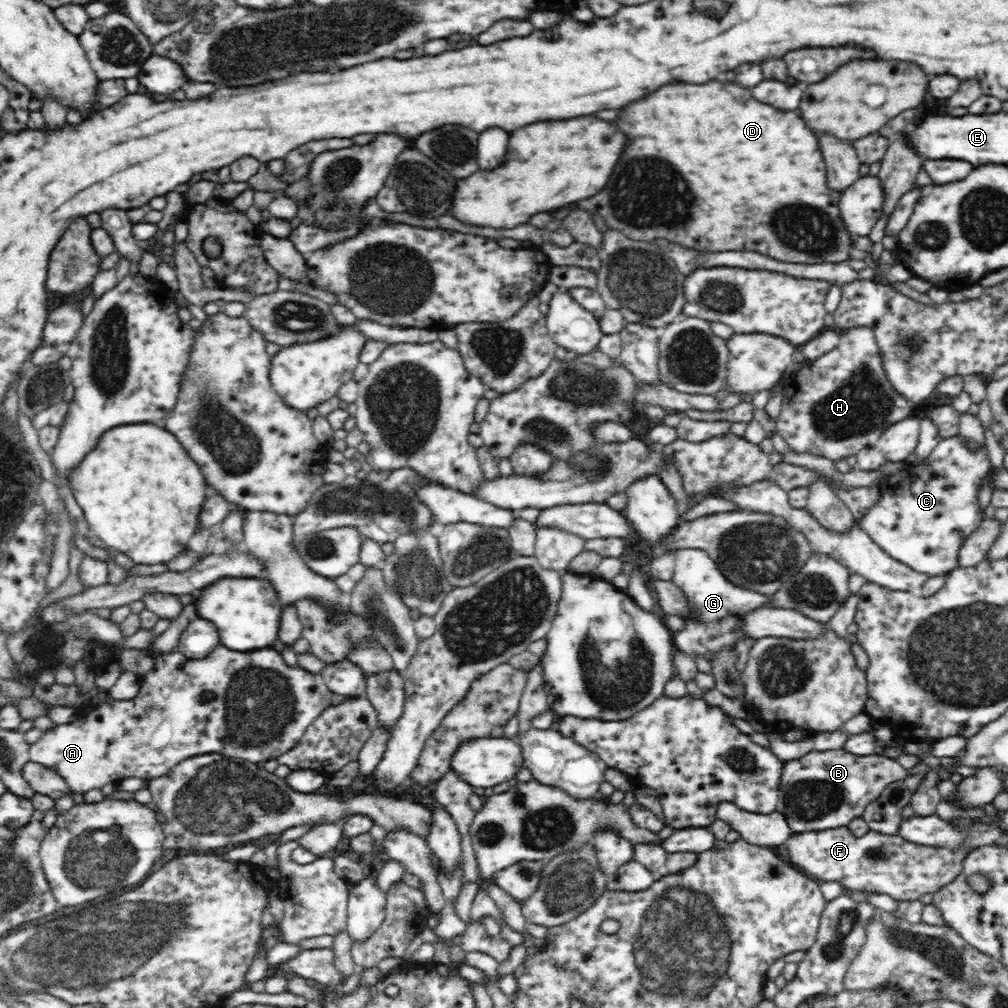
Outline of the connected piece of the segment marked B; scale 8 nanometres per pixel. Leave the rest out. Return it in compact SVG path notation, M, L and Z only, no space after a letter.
M842 749L838 750L810 750L798 759L787 760L783 764L782 776L779 779L780 793L777 811L786 817L787 823L794 834L808 830L830 830L848 826L854 818L862 817L866 805L874 802L891 782L908 778L908 771L896 759L877 754L856 756Z

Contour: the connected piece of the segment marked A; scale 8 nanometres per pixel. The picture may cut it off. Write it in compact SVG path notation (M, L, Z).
M220 644L203 658L188 659L179 650L152 654L154 668L140 678L141 687L134 698L111 699L71 723L46 730L38 742L30 745L31 761L55 770L70 789L80 793L101 789L124 778L142 778L148 782L166 775L180 762L210 751L250 763L265 763L274 759L278 750L286 750L290 742L298 742L298 734L303 734L314 718L322 714L326 702L345 697L330 690L321 673L289 666L274 648L238 651Z

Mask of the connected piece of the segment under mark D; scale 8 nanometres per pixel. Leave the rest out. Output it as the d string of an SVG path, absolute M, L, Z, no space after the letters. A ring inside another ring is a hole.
M708 82L700 86L698 84L670 84L670 86L662 86L658 92L648 94L644 100L634 102L628 108L624 108L622 118L616 122L616 126L628 136L632 144L624 150L606 188L598 196L578 202L580 208L586 208L586 211L592 214L600 214L610 229L619 230L634 240L650 242L663 238L700 251L748 250L748 252L760 252L780 262L793 262L794 264L822 264L822 262L840 264L840 262L849 260L853 248L852 239L856 236L848 234L839 220L838 200L841 192L826 186L826 164L820 154L818 138L814 138L814 134L806 130L806 124L802 122L802 118L798 118L796 112L780 112L772 108L770 104L760 104L758 100L752 98L750 90L740 88L738 84L730 84L730 82L728 84Z

